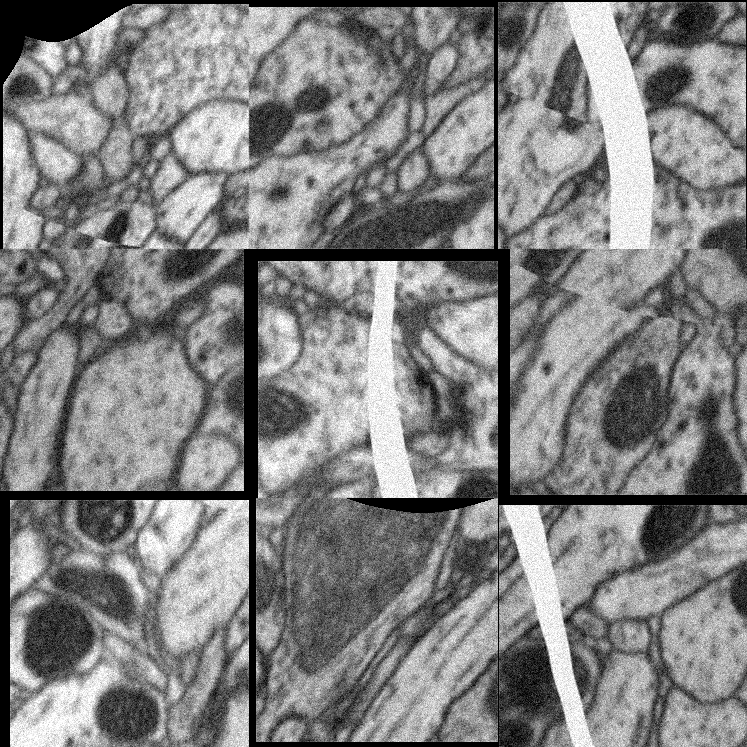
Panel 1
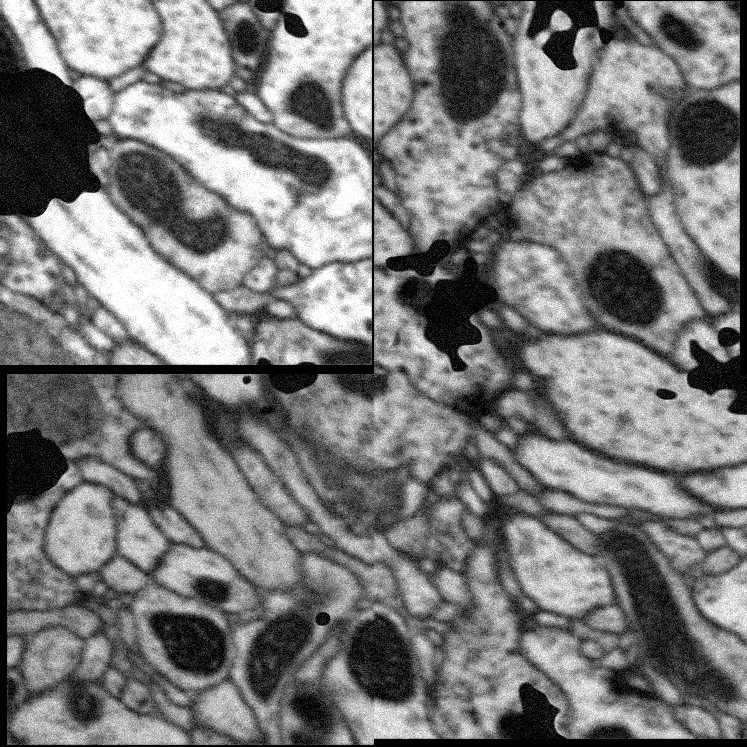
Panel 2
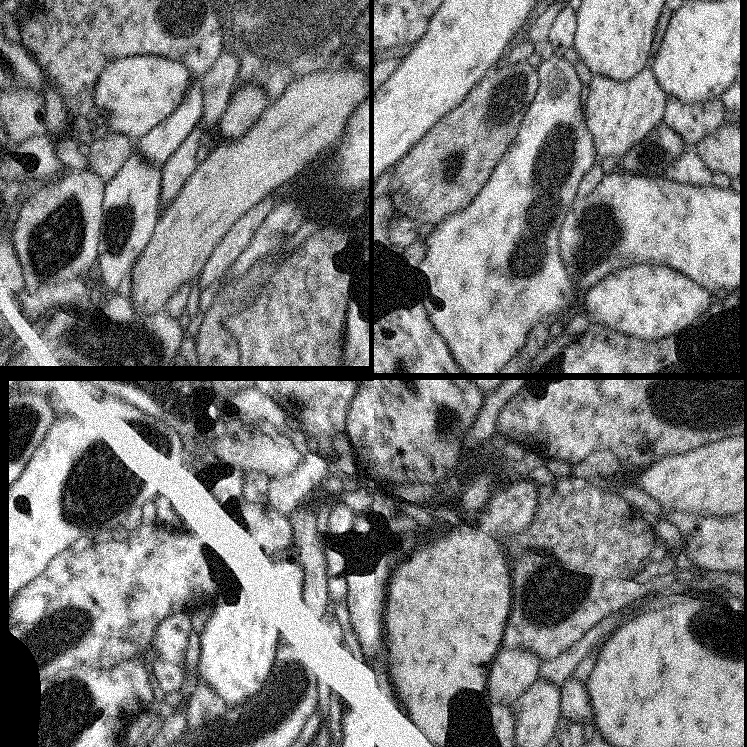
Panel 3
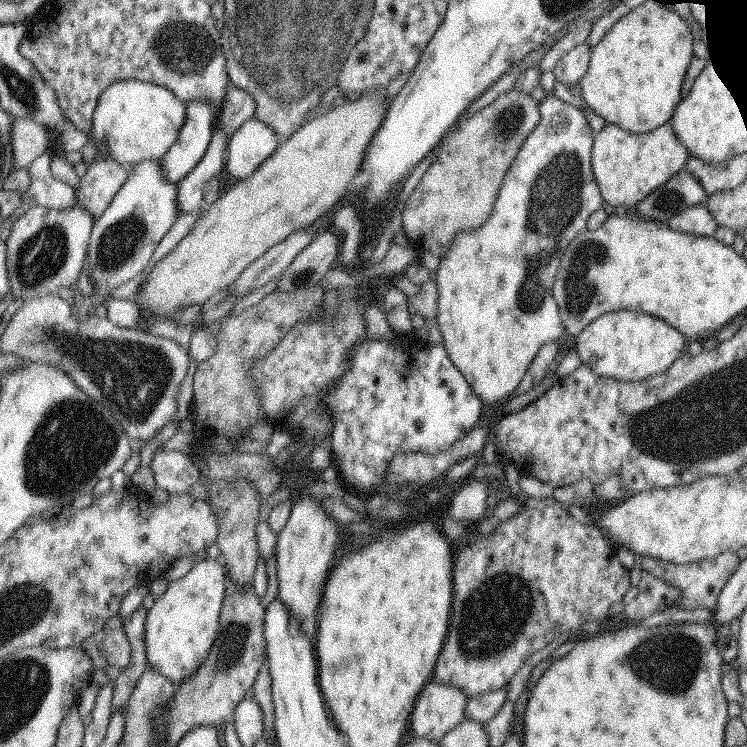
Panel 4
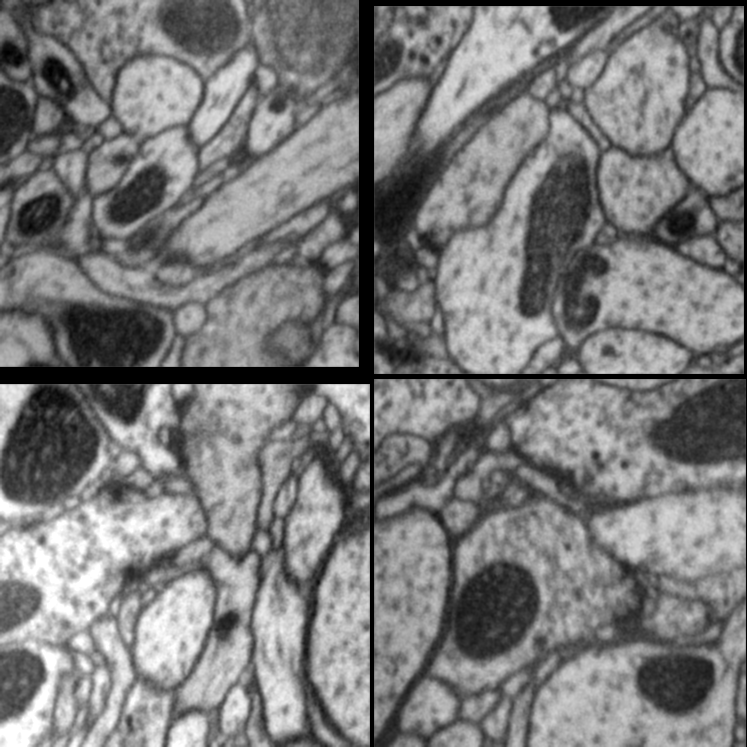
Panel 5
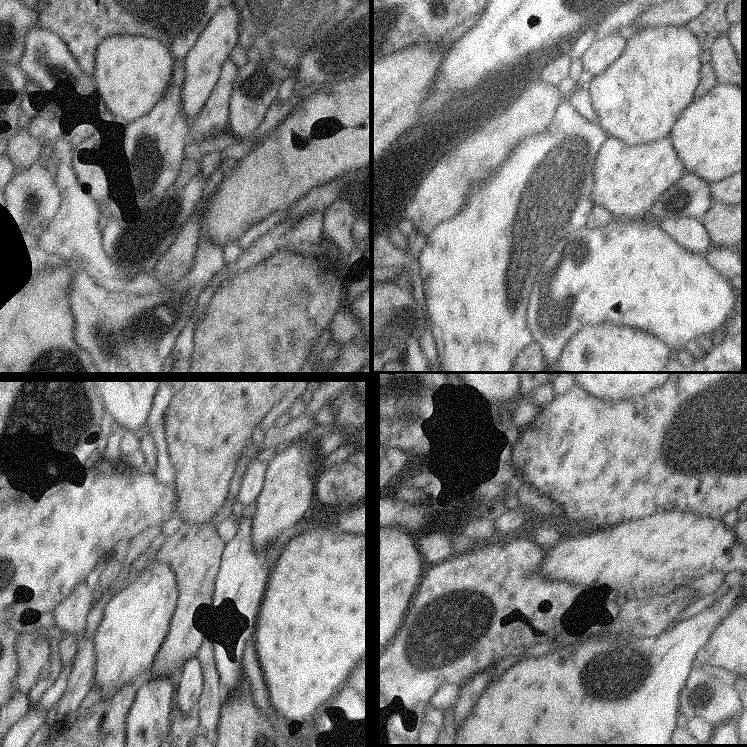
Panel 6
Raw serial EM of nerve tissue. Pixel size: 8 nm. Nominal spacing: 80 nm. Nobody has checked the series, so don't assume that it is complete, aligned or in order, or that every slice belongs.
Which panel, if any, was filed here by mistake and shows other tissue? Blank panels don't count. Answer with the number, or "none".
none

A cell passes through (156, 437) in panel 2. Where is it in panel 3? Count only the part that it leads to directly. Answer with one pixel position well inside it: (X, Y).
(246, 104)

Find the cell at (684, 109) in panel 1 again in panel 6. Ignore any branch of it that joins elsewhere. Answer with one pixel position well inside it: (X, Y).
(604, 364)

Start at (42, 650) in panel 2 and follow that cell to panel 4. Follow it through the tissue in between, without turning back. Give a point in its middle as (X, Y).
(31, 141)

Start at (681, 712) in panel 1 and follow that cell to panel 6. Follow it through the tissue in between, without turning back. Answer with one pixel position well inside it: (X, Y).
(629, 181)

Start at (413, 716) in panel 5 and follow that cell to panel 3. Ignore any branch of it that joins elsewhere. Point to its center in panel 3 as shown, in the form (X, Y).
(517, 669)

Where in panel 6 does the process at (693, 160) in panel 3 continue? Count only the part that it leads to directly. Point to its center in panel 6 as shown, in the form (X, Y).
(690, 234)

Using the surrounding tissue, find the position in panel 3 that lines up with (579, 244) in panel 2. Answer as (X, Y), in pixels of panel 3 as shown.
(559, 537)

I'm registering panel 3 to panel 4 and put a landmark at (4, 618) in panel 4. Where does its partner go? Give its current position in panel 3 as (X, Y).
(42, 641)

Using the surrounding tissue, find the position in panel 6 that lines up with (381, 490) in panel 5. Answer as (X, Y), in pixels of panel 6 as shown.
(347, 505)

